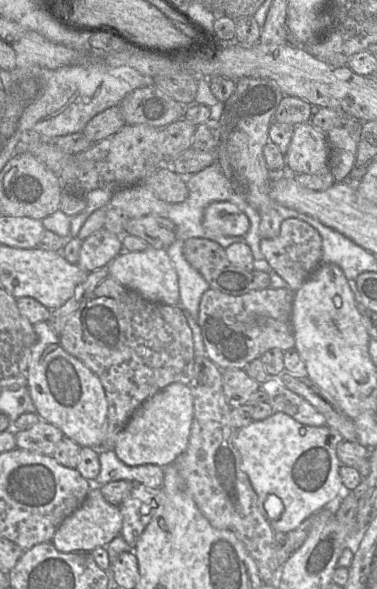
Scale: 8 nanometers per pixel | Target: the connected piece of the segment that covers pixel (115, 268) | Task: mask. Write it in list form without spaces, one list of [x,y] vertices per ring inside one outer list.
[[[149,246],[141,252],[123,251],[109,263],[109,276],[150,302],[180,305],[178,275],[166,249]]]

